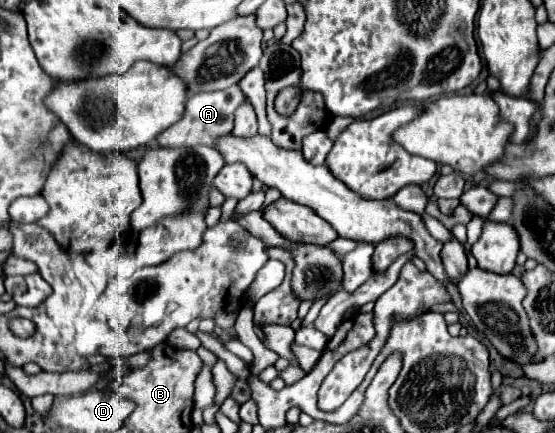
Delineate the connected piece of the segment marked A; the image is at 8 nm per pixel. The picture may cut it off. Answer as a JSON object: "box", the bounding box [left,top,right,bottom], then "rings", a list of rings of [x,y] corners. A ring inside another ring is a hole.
{"box":[156,84,246,148],"rings":[[[236,84],[226,90],[190,94],[182,120],[178,120],[178,124],[172,124],[170,128],[166,128],[166,132],[162,132],[162,136],[158,136],[156,140],[158,146],[166,146],[166,148],[188,148],[188,146],[198,146],[198,144],[214,146],[214,138],[232,130],[234,108],[238,108],[242,100],[246,100],[246,96],[242,96],[242,90]]]}

